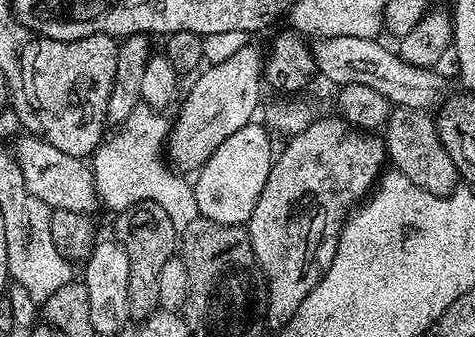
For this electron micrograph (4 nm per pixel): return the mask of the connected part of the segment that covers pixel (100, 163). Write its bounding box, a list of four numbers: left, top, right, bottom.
[89,104,200,232]

